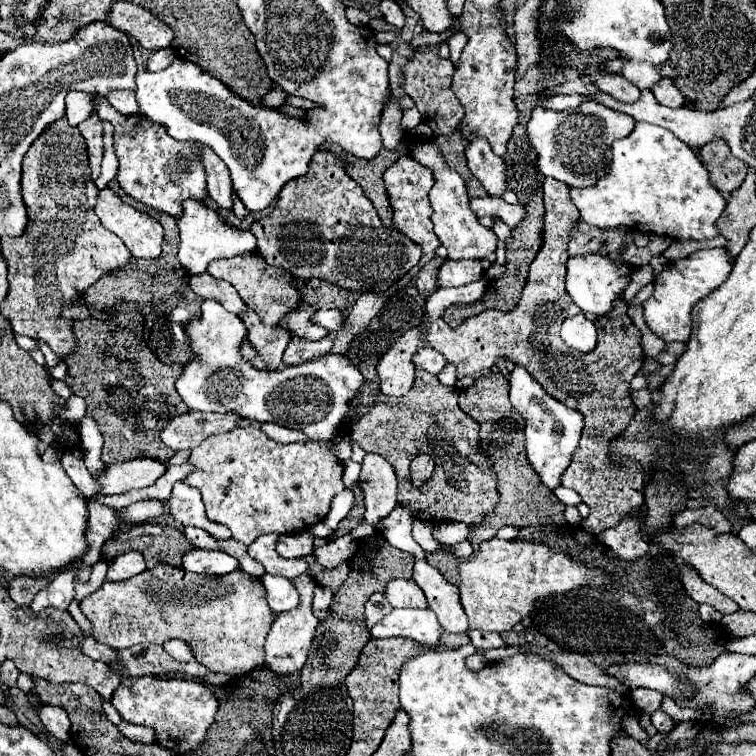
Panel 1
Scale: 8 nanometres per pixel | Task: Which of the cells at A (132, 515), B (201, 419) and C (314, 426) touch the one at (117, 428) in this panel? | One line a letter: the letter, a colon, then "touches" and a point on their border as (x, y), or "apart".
A: apart
B: touches (164, 427)
C: touches (177, 391)

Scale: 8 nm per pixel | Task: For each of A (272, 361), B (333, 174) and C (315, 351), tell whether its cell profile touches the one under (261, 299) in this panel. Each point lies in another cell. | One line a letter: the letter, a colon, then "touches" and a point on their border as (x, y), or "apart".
A: touches (259, 317)
B: touches (274, 265)
C: apart

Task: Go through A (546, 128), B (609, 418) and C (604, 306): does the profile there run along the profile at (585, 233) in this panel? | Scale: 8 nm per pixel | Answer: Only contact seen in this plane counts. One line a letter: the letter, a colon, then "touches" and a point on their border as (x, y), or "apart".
A: apart
B: touches (568, 237)
C: touches (628, 263)

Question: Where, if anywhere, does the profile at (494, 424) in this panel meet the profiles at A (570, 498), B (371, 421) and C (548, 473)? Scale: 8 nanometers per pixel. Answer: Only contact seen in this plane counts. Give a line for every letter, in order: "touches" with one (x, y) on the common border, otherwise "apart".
A: touches (558, 499)
B: touches (484, 453)
C: touches (524, 438)

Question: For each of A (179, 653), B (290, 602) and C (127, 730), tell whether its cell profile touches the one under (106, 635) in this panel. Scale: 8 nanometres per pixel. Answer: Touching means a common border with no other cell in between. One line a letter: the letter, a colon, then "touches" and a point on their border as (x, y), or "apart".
A: touches (184, 641)
B: touches (266, 597)
C: apart

